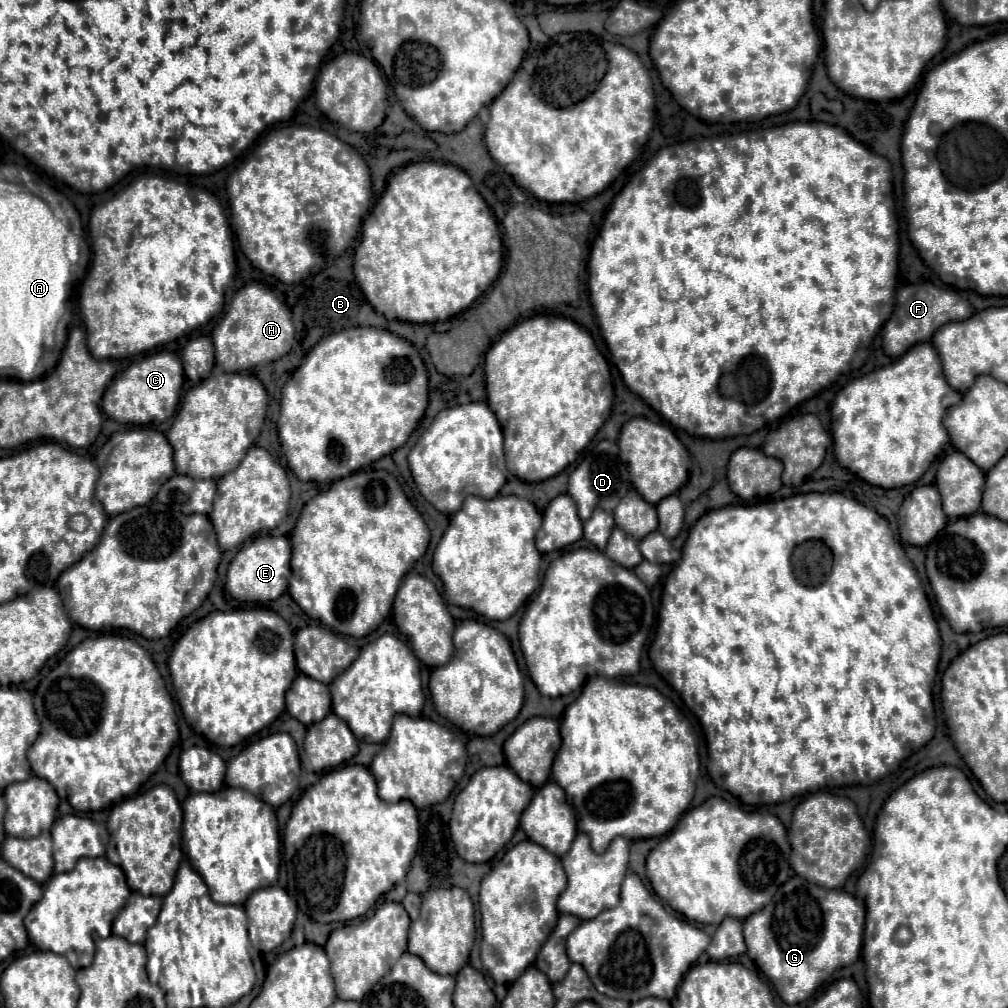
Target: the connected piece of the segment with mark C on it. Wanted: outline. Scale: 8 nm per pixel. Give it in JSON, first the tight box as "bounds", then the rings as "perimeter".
{"bounds":[102,353,184,425],"perimeter":[[[154,353],[132,363],[124,373],[120,373],[102,397],[102,411],[118,423],[148,425],[152,421],[166,421],[174,415],[180,399],[180,389],[184,383],[184,369],[176,355]]]}

